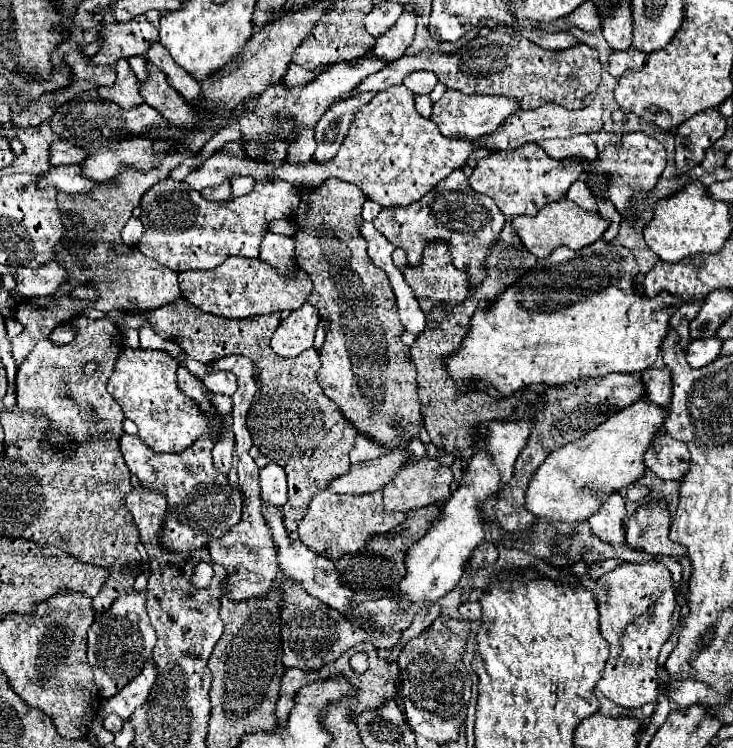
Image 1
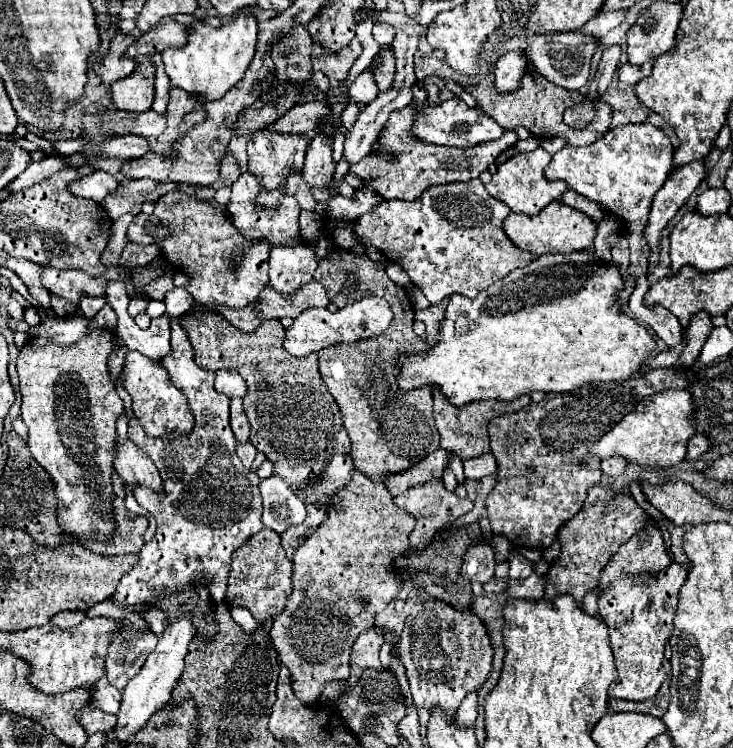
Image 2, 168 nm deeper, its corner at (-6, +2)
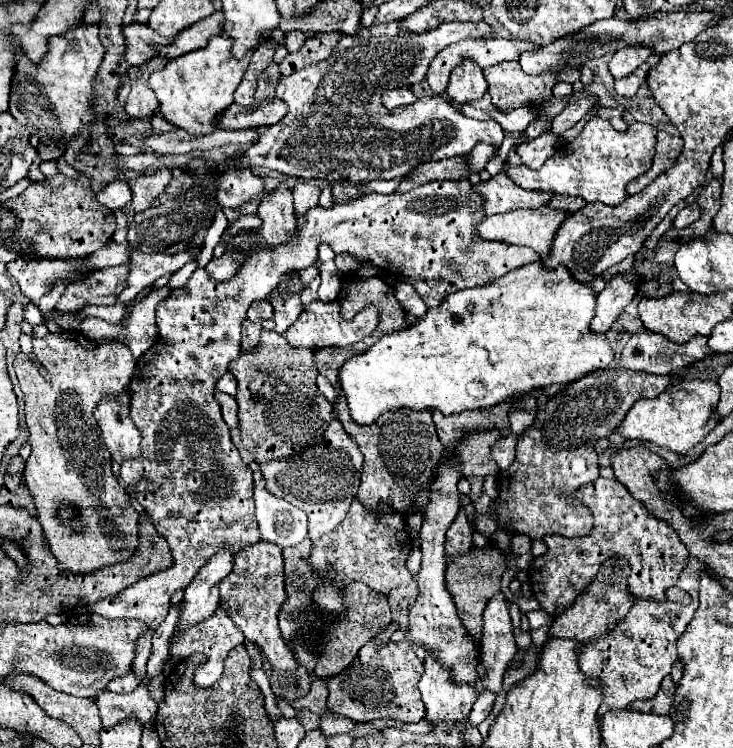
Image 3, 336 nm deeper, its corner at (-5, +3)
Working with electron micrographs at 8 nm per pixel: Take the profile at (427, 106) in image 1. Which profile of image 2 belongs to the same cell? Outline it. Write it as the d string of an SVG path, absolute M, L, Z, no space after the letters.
M435 75L427 77L425 83L423 83L423 87L427 89L427 93L429 93L429 101L431 101L433 105L435 105L435 103L443 103L443 101L455 97L455 95L445 87L445 81L439 79L439 77L435 77Z

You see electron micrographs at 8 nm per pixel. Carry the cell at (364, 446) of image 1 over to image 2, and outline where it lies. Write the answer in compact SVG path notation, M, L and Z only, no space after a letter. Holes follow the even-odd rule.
M353 467L351 481L347 489L339 493L339 509L331 509L327 519L303 539L299 549L293 555L293 591L287 597L283 613L273 617L271 639L279 653L281 663L291 671L295 695L303 703L313 703L323 687L333 679L349 677L349 655L355 639L367 627L373 627L375 611L383 611L401 589L399 577L391 573L391 563L395 557L409 551L409 533L415 527L411 513L393 505L391 493L371 479L367 479L359 469ZM359 599L367 601L367 609L359 607Z

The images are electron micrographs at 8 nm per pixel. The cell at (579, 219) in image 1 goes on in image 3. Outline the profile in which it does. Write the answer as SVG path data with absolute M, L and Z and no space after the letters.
M542 206L536 210L512 210L506 214L494 214L486 216L478 224L478 236L484 240L496 240L496 242L506 242L506 244L516 244L516 246L528 246L536 250L540 256L546 256L550 252L550 242L560 228L560 224L566 220L566 212L554 210L550 206Z

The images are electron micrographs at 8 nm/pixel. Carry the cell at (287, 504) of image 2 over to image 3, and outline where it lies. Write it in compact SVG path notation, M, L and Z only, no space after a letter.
M262 486L254 488L254 500L262 540L280 548L288 548L300 544L306 538L306 512L282 498L276 498Z

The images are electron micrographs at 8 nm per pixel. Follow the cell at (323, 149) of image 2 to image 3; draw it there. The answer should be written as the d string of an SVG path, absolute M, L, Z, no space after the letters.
M298 180L296 188L294 188L294 212L296 212L296 218L304 216L310 208L318 206L318 198L320 198L320 188L310 184L310 182L304 182L304 180Z

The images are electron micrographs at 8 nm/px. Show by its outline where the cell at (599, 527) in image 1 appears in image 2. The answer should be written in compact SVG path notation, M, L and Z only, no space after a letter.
M611 457L601 463L605 477L621 477L625 473L625 459L623 457Z

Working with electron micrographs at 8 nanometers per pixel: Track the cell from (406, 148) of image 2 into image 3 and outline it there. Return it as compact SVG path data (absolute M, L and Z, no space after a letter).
M448 158L448 160L436 160L426 162L412 170L412 174L398 186L396 192L408 192L412 188L418 188L422 184L434 182L434 180L462 180L468 178L468 164L466 158Z

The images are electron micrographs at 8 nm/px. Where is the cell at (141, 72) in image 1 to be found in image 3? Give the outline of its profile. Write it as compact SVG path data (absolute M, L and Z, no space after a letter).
M156 112L156 114L152 116L152 130L154 130L154 134L166 134L166 132L174 132L176 128L174 128L172 124L168 124L168 122L162 118L160 112Z

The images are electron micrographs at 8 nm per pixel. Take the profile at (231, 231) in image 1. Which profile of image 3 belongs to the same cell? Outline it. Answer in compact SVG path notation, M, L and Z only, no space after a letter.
M258 300L248 310L248 320L272 320L272 306L268 300Z

